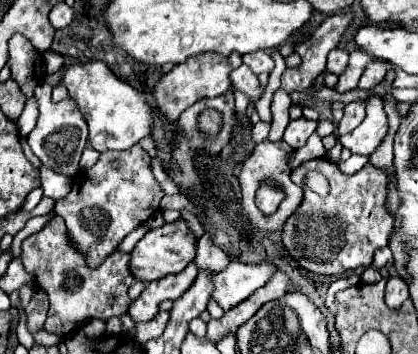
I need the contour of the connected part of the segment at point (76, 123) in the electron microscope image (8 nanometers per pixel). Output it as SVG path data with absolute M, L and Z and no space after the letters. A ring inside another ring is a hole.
M39 84L35 90L35 98L39 104L39 120L33 132L27 136L27 142L33 154L43 162L43 166L71 178L81 170L79 160L81 160L83 150L87 148L87 122L71 98L55 104L51 100L52 90L49 84Z

